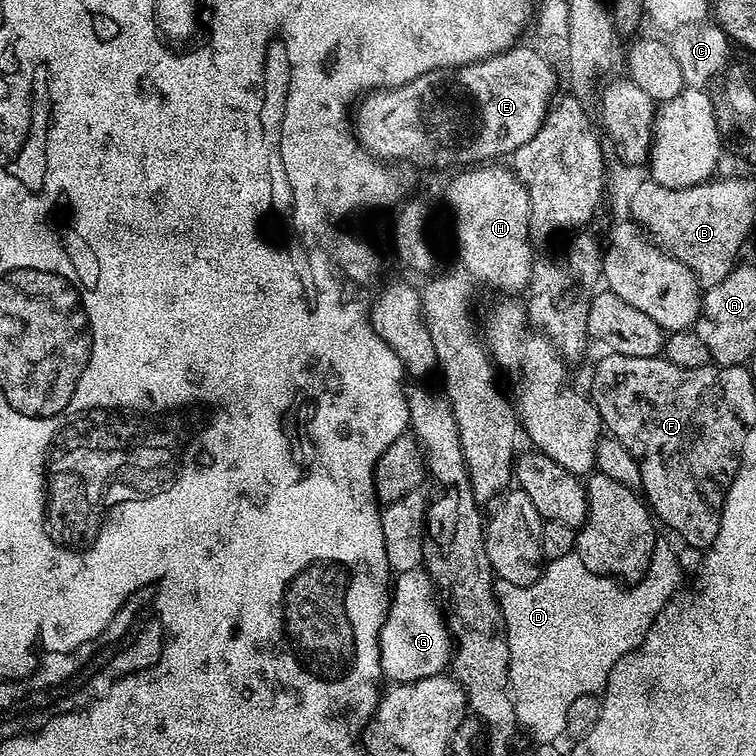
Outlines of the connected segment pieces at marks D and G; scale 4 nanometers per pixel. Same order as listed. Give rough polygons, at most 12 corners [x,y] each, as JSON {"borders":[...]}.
{"borders":[[[657,543],[631,586],[575,555],[496,588],[521,729],[565,735],[676,595]],[[427,571],[395,577],[380,671],[409,684],[449,667],[452,641]]]}

